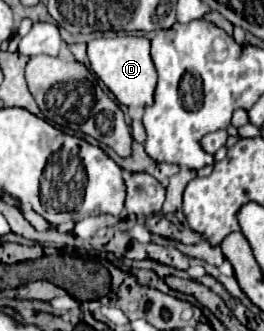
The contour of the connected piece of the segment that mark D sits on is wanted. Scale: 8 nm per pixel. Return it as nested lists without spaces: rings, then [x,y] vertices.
[[[116,36],[96,38],[88,42],[88,60],[94,74],[108,86],[116,100],[124,106],[148,106],[152,104],[156,88],[156,70],[150,55],[151,43],[146,36]]]

